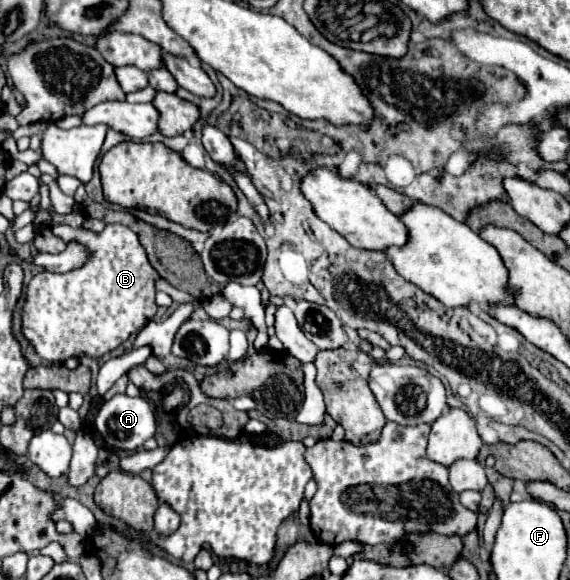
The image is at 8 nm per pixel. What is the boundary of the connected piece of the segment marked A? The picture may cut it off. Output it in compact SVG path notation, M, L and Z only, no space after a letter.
M114 395L110 401L106 401L100 407L94 425L102 435L104 443L120 451L138 451L146 439L154 437L156 431L156 419L150 403L144 397L128 397L128 395Z

